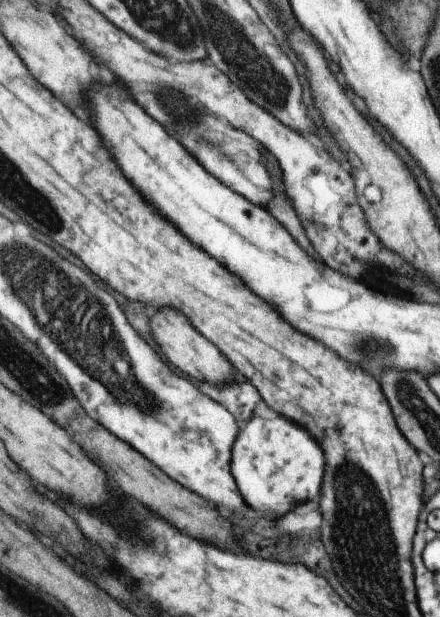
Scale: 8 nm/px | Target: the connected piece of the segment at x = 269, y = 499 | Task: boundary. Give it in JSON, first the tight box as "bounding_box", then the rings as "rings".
{"bounding_box":[230,415,325,520],"rings":[[[253,415],[240,425],[233,446],[235,450],[230,450],[231,474],[235,474],[235,484],[239,486],[245,504],[253,510],[265,512],[274,520],[273,506],[275,516],[279,516],[291,510],[293,504],[307,502],[319,494],[325,466],[323,454],[315,440],[295,423],[283,420],[281,416],[269,420]]]}

